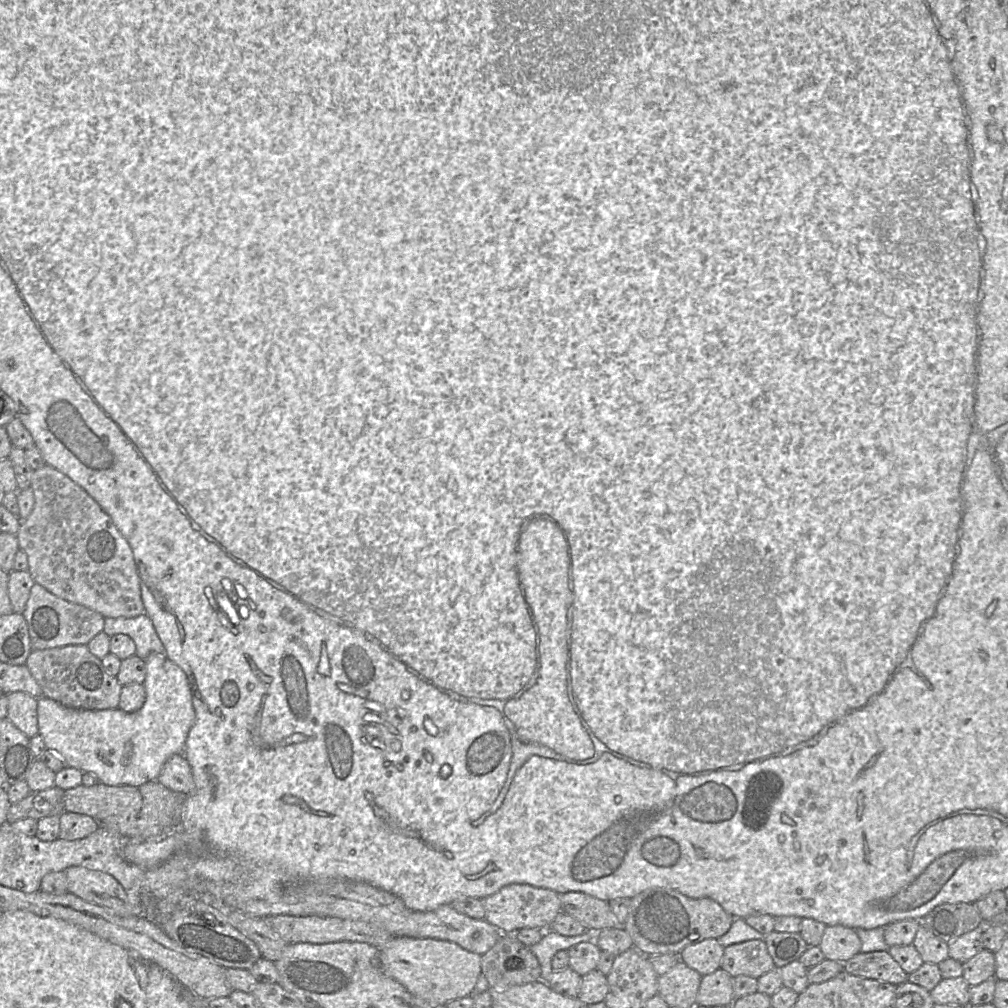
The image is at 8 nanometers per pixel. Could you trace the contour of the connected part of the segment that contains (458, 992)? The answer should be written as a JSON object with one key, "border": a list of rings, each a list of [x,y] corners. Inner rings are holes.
{"border":[[[395,936],[379,948],[378,964],[386,976],[432,1005],[447,1004],[451,1000],[473,995],[473,989],[481,974],[481,955],[452,941],[434,938]]]}

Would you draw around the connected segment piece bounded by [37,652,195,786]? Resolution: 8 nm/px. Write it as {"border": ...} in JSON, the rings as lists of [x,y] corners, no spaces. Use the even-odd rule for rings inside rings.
{"border":[[[165,652],[151,653],[145,659],[145,664],[143,685],[146,700],[136,712],[126,712],[118,707],[105,710],[74,709],[46,696],[37,698],[38,731],[46,748],[60,756],[67,766],[92,773],[103,784],[138,786],[157,780],[165,762],[174,754],[182,754],[195,721],[195,710],[191,686],[185,672]]]}

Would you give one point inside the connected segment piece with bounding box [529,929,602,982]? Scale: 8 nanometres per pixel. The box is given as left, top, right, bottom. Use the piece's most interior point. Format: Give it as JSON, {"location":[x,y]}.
{"location":[551,942]}

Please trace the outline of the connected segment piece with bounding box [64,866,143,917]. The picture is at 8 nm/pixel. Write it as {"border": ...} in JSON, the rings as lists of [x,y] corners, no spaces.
{"border":[[[72,866],[64,872],[68,892],[87,902],[111,909],[116,915],[143,917],[143,903],[133,906],[126,890],[110,874],[83,866]]]}

